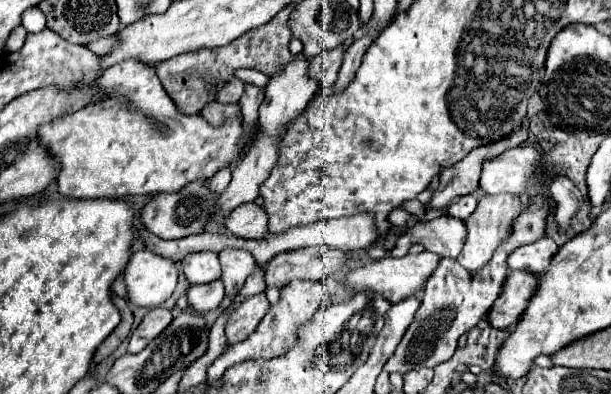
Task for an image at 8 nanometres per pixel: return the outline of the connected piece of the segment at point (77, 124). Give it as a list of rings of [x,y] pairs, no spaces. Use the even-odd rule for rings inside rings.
[[[126,60],[112,68],[108,68],[100,86],[110,90],[110,96],[88,104],[86,108],[58,118],[50,124],[40,126],[40,140],[52,152],[54,158],[62,164],[58,176],[58,192],[68,198],[124,198],[136,194],[158,194],[158,192],[180,192],[186,184],[196,180],[210,180],[218,170],[228,168],[244,158],[248,148],[254,142],[248,142],[244,150],[240,150],[240,116],[228,118],[228,122],[220,126],[208,126],[202,114],[186,116],[180,114],[172,102],[172,98],[162,88],[152,66],[144,66],[138,60]]]

